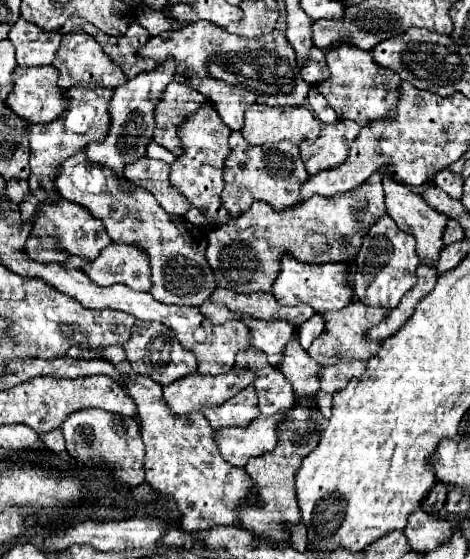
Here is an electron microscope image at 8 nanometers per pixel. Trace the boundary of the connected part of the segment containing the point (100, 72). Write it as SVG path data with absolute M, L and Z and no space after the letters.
M68 32L62 36L60 48L54 58L54 66L60 72L58 84L64 90L80 84L106 84L106 88L118 88L128 82L120 66L108 58L108 54L100 48L100 44L90 34L84 34L84 32Z

